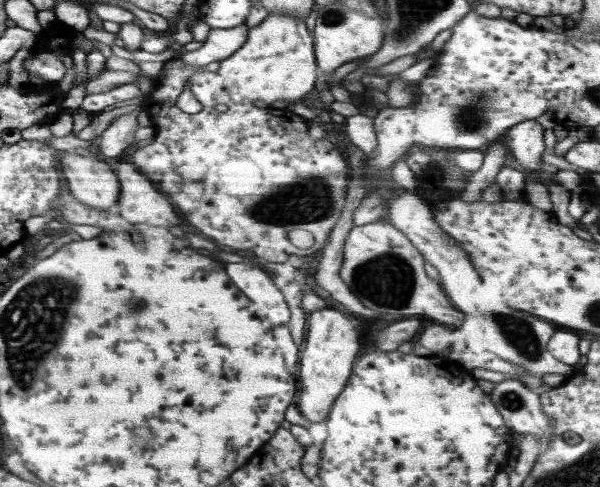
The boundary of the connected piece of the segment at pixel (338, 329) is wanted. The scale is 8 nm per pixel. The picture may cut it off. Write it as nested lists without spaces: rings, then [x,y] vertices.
[[[331,306],[315,311],[307,320],[307,344],[299,361],[299,394],[295,402],[301,416],[309,422],[328,418],[332,404],[343,392],[352,366],[359,354],[359,339],[355,321]]]

